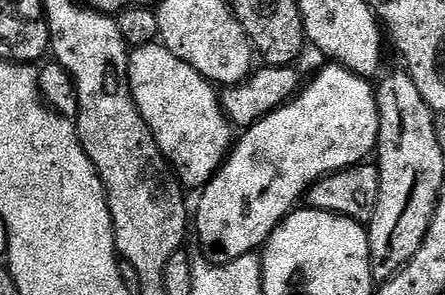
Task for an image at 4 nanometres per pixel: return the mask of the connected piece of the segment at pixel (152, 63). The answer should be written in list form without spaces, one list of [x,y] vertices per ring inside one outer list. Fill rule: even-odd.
[[[160,42],[130,51],[129,85],[137,109],[143,114],[159,150],[165,155],[170,168],[176,172],[177,179],[186,189],[204,188],[209,183],[209,179],[221,169],[235,143],[235,129],[221,108],[218,89],[210,81],[201,77],[194,68],[187,66],[187,62],[175,58],[175,54],[171,54],[171,50],[167,50]]]

